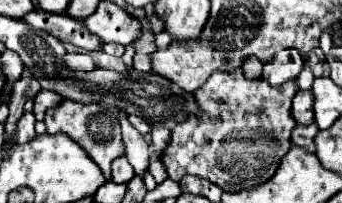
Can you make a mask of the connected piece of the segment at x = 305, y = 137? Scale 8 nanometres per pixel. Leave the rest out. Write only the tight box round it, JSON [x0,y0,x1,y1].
[292,123,320,153]

